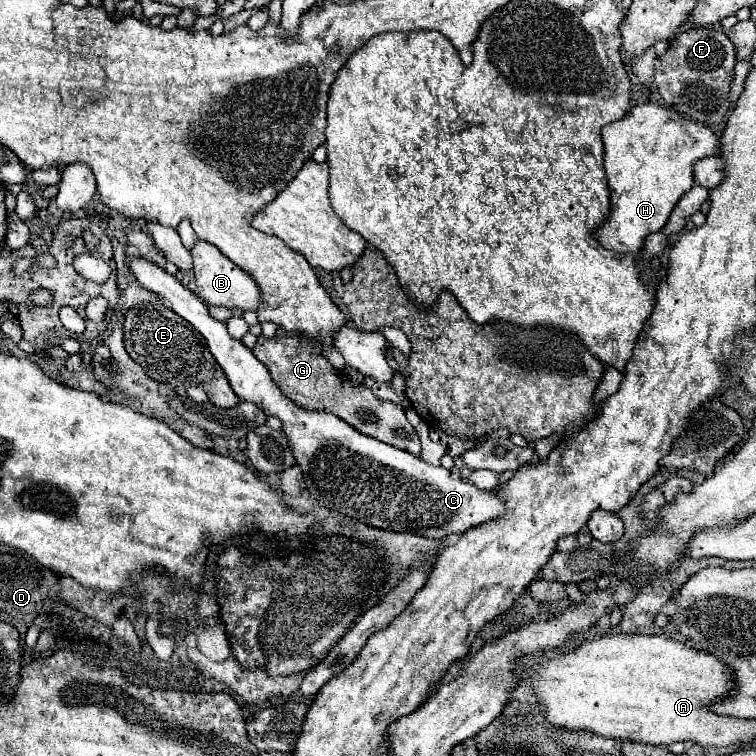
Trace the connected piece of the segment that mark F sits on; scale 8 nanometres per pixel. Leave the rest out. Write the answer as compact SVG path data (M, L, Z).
M689 28L679 32L663 56L655 60L653 80L665 104L679 114L715 126L721 124L731 110L731 84L733 84L735 50L725 32L713 28Z

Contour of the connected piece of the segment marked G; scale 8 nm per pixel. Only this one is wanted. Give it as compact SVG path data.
M259 336L257 344L253 348L253 354L267 366L271 378L279 386L279 390L291 398L295 404L305 406L309 410L325 410L331 412L345 422L349 422L353 428L357 428L361 434L367 434L379 442L391 444L395 448L401 448L413 456L421 456L421 442L415 432L415 428L407 422L405 410L399 404L379 400L369 388L363 384L353 384L343 372L335 370L329 360L321 354L317 354L307 338L301 336L277 336L277 338L265 338Z

